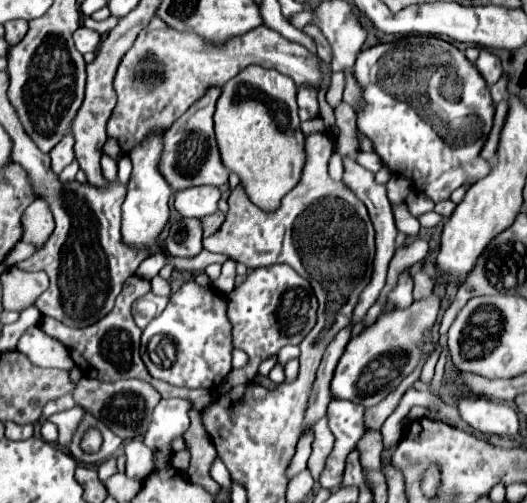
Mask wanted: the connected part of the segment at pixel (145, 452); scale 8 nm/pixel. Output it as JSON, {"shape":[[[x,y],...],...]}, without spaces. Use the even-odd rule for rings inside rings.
{"shape":[[[134,438],[134,440],[126,442],[124,454],[126,454],[126,476],[134,478],[134,480],[142,480],[152,468],[150,450],[144,446],[144,442],[140,438]]]}

